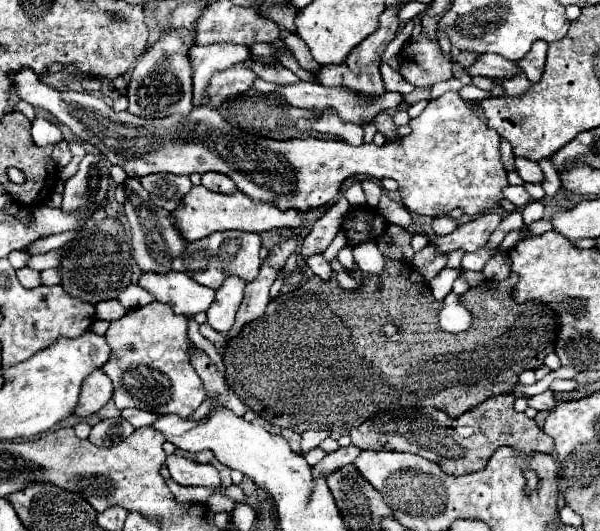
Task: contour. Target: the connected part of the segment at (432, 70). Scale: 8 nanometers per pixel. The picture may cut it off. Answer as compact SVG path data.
M423 32L419 40L407 40L397 54L399 74L417 88L431 88L441 80L453 78L453 62L461 68L471 68L479 58L481 54L473 50L461 50L459 56L451 56Z

